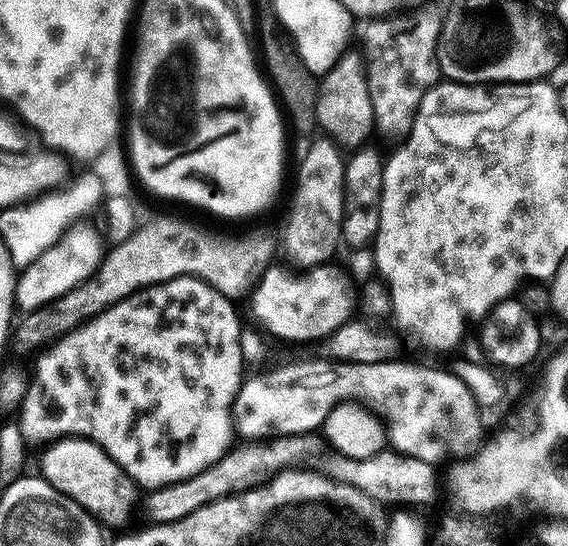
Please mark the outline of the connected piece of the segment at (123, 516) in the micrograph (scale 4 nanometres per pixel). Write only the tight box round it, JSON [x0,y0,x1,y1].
[42,437,141,528]

